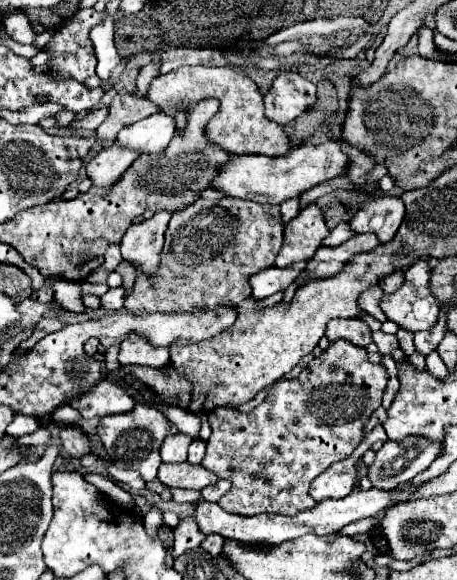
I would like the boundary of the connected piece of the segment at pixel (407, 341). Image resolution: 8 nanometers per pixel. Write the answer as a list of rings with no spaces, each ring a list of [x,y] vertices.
[[[399,330],[397,332],[397,338],[399,338],[399,348],[407,354],[409,352],[409,356],[415,352],[415,344],[413,344],[413,334],[409,332],[409,330]]]

